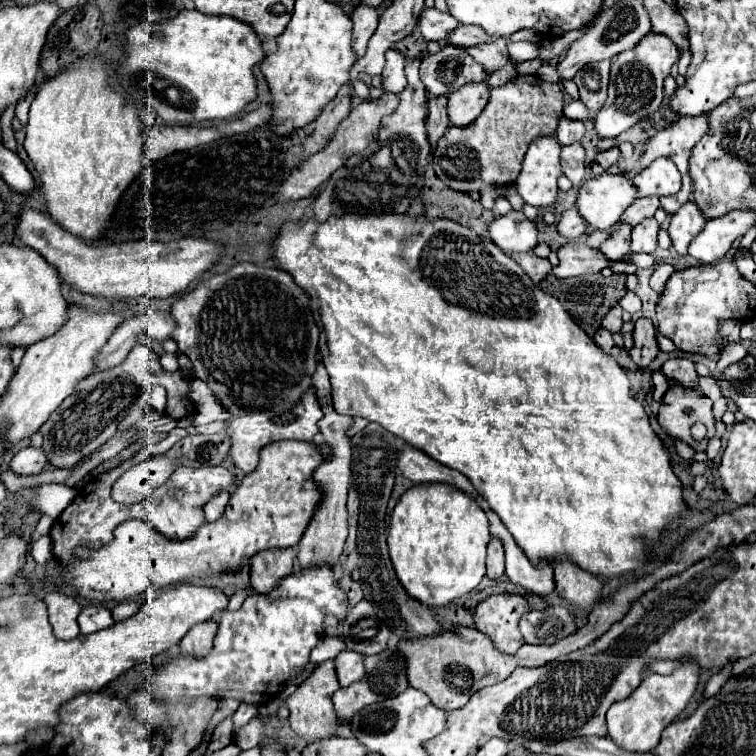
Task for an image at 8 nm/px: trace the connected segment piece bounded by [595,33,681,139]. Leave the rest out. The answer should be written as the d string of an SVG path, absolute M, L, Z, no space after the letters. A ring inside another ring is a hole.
M647 33L633 49L615 55L611 59L609 97L603 109L595 117L597 133L601 139L613 139L619 133L633 127L637 121L657 111L663 101L663 79L671 73L671 67L679 61L679 47L665 35Z

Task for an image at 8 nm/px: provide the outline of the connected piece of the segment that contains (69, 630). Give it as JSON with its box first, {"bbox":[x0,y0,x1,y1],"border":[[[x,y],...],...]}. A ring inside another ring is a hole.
{"bbox":[43,593,81,639],"border":[[[47,593],[43,597],[49,613],[49,621],[53,625],[53,631],[57,639],[75,639],[79,635],[77,615],[81,611],[79,603],[73,597],[67,597],[63,593]]]}

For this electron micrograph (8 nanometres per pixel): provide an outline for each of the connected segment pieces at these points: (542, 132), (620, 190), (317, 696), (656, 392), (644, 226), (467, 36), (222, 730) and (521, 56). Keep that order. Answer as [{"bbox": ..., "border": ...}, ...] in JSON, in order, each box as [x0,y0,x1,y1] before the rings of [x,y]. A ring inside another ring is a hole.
[{"bbox":[433,75,565,191],"border":[[[517,75],[507,85],[493,89],[489,95],[489,103],[469,127],[449,127],[437,141],[437,149],[433,151],[433,169],[437,177],[455,191],[481,191],[485,187],[505,187],[515,183],[529,143],[537,137],[553,135],[553,131],[557,129],[557,123],[563,117],[563,97],[565,91],[559,83],[547,83],[537,75]]]},{"bbox":[577,173,635,229],"border":[[[605,173],[585,181],[577,191],[577,211],[589,229],[611,229],[635,201],[631,181],[623,173]]]},{"bbox":[285,661,355,743],"border":[[[325,661],[321,665],[315,667],[315,671],[311,673],[311,677],[297,687],[297,691],[285,701],[291,715],[291,729],[297,733],[297,737],[301,737],[307,743],[325,739],[325,737],[355,737],[351,725],[341,723],[341,719],[335,715],[333,703],[331,703],[331,693],[335,693],[339,689],[337,683],[337,675],[333,671],[333,661]]]},{"bbox":[653,373,667,403],"border":[[[653,373],[653,397],[657,403],[663,403],[663,395],[667,391],[667,383],[665,377],[661,377],[661,373]]]},{"bbox":[631,217,659,253],"border":[[[651,217],[633,227],[631,233],[631,253],[653,253],[657,249],[659,223]]]},{"bbox":[449,25,495,47],"border":[[[461,25],[449,37],[449,43],[455,47],[469,47],[475,43],[489,43],[489,41],[495,41],[495,37],[487,35],[481,27],[467,27],[467,25]]]},{"bbox":[208,716,233,752],"border":[[[229,716],[216,727],[213,737],[215,739],[209,743],[208,751],[216,752],[229,745],[232,741],[233,732],[233,717]]]},{"bbox":[509,41,539,63],"border":[[[527,41],[511,43],[509,57],[511,57],[515,63],[529,61],[529,59],[535,59],[535,57],[537,57],[537,49],[539,49],[539,45],[535,45],[535,43],[527,43]]]}]

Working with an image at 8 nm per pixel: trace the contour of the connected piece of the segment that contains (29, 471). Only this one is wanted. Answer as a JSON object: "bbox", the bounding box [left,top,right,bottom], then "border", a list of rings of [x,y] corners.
{"bbox":[11,447,47,477],"border":[[[25,447],[19,453],[13,455],[11,459],[11,471],[19,477],[29,477],[29,475],[39,475],[47,467],[47,457],[41,449],[35,447]]]}

